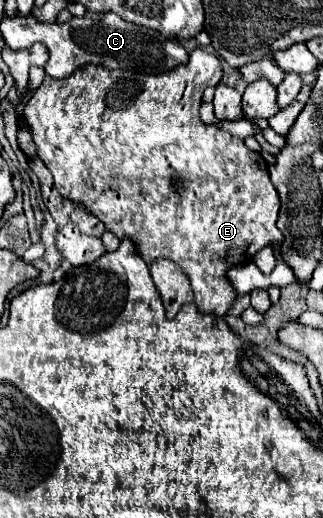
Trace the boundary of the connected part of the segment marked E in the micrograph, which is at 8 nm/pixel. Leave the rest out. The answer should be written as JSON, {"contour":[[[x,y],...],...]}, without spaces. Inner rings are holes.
{"contour":[[[196,48],[190,54],[190,62],[186,66],[174,68],[172,72],[164,72],[164,74],[138,74],[138,72],[128,72],[128,70],[110,70],[110,68],[102,68],[98,64],[86,64],[84,68],[78,68],[76,72],[72,72],[70,76],[66,76],[62,80],[46,74],[42,86],[34,92],[34,96],[24,106],[24,112],[22,112],[24,120],[30,126],[30,134],[32,134],[32,140],[36,144],[38,158],[46,164],[46,168],[54,176],[56,190],[64,198],[72,200],[74,204],[82,204],[86,210],[90,210],[106,226],[106,230],[112,232],[116,238],[120,238],[120,240],[130,238],[134,242],[138,254],[148,264],[152,264],[158,258],[174,260],[188,274],[188,278],[192,282],[194,302],[196,302],[198,310],[204,314],[214,314],[214,316],[224,316],[238,296],[234,286],[228,282],[226,272],[234,266],[250,262],[254,258],[254,254],[258,250],[266,248],[268,244],[276,244],[276,242],[284,240],[282,232],[276,228],[280,200],[278,200],[278,192],[276,192],[274,184],[270,182],[266,160],[258,152],[246,148],[242,138],[234,138],[232,134],[224,132],[216,124],[204,124],[198,116],[204,88],[216,86],[220,82],[220,78],[222,78],[220,58],[216,54],[204,50],[204,48]]]}

